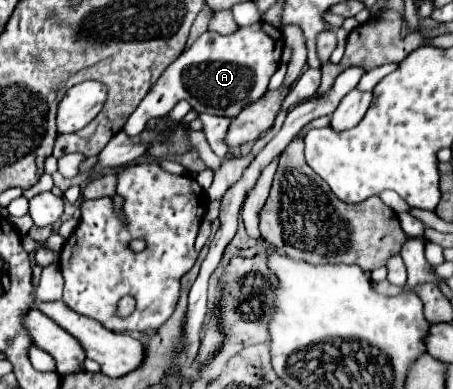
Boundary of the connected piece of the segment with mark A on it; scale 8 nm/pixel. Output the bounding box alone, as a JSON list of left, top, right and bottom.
[123,23,284,137]

